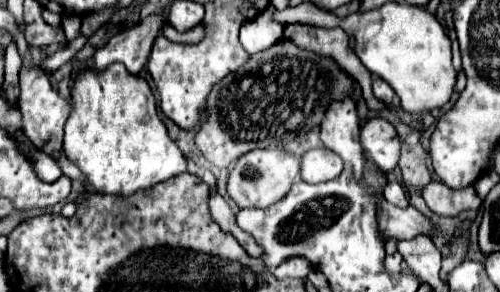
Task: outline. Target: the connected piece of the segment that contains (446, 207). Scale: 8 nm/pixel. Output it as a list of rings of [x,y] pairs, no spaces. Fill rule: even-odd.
[[[435,180],[425,184],[423,200],[431,208],[431,212],[439,216],[457,216],[463,210],[479,211],[482,205],[482,200],[477,198],[473,186],[463,190],[453,190]]]

